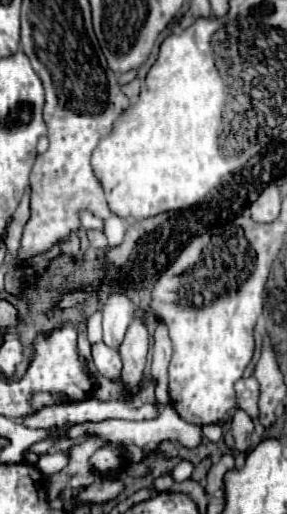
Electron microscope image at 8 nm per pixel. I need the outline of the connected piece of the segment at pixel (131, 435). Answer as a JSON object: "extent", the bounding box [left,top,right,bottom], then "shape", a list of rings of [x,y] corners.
{"extent":[66,406,202,450],"shape":[[[166,406],[162,408],[162,414],[154,420],[142,420],[142,422],[130,422],[130,420],[104,420],[104,422],[98,422],[98,424],[78,424],[78,426],[72,426],[66,436],[80,436],[84,432],[94,432],[98,438],[104,438],[104,440],[112,440],[112,442],[124,442],[124,444],[136,444],[144,450],[150,450],[154,446],[158,446],[162,440],[174,440],[174,442],[180,442],[182,446],[186,448],[198,448],[202,444],[202,428],[196,426],[196,424],[188,424],[186,420],[182,420],[176,410],[172,406]]]}

